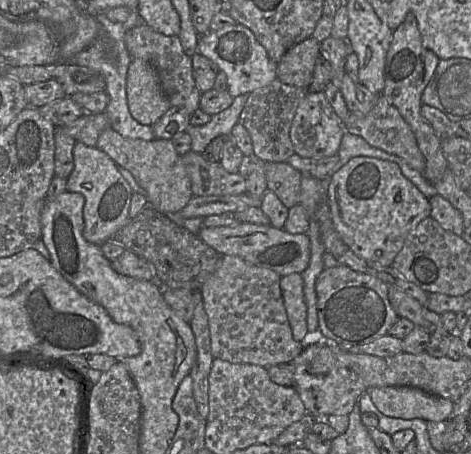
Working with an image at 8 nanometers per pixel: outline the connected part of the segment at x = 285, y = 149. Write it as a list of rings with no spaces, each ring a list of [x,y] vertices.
[[[278,78],[269,85],[250,93],[240,115],[240,122],[249,132],[254,155],[264,162],[286,162],[295,154],[290,128],[296,110],[308,89],[282,83]]]

